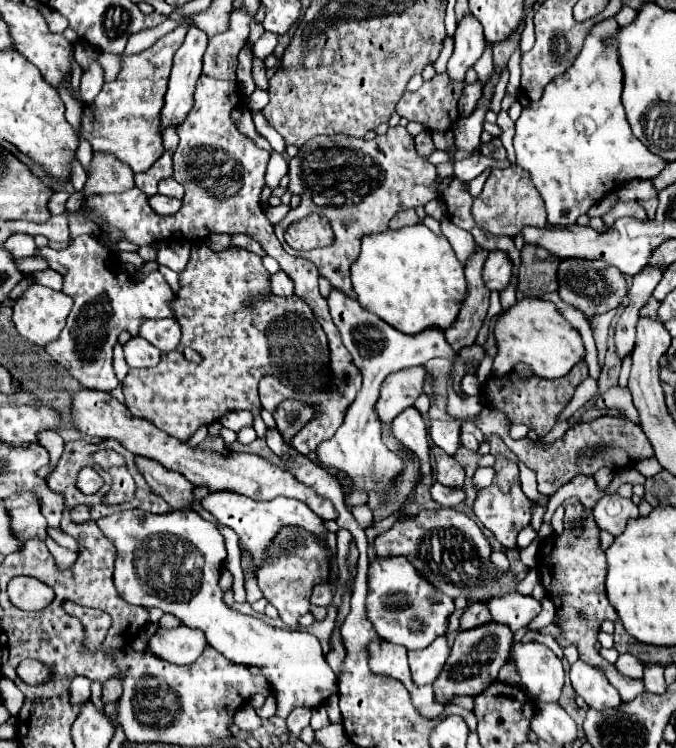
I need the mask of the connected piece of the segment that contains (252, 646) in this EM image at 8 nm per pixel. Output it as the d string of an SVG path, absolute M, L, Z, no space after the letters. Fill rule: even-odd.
M125 510L97 520L103 534L115 544L115 588L129 604L145 608L161 608L167 614L177 616L185 626L199 628L205 632L207 642L221 652L227 660L243 666L259 666L263 676L269 680L273 698L277 700L277 716L287 718L289 712L297 706L315 708L321 706L329 696L337 694L337 676L327 664L319 640L301 630L281 630L265 624L255 616L245 616L223 602L223 590L219 588L221 564L225 562L225 540L215 524L203 520L197 512L175 510L165 516L147 516L141 518L139 510Z

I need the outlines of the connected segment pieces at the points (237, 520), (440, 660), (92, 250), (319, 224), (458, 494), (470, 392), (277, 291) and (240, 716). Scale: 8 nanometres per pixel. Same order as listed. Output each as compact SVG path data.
M215 492L215 494L209 494L201 500L203 508L209 510L223 526L231 528L237 532L239 536L239 546L241 550L249 552L251 556L251 570L253 574L257 574L259 570L259 564L265 564L265 558L267 558L267 550L271 548L271 542L275 540L275 536L279 534L279 530L283 530L285 526L295 526L295 528L303 528L307 534L313 534L315 538L323 540L323 546L329 546L329 556L327 556L327 562L329 566L333 564L333 558L337 554L337 536L335 532L327 530L325 526L325 520L321 520L307 504L299 502L299 500L293 500L293 498L275 498L271 502L257 502L257 500L251 500L247 496L241 496L241 494L233 494L233 492Z
M445 636L437 638L431 646L423 648L423 650L409 652L409 666L411 666L413 682L419 686L431 684L435 680L435 676L443 670L443 664L445 664L449 652L451 650L449 650Z
M91 234L75 238L65 250L53 250L49 246L37 248L35 256L47 260L49 268L63 276L63 292L73 298L73 310L67 318L67 326L57 340L45 346L47 354L67 368L81 384L103 392L115 390L119 380L113 372L111 358L119 334L127 330L132 337L139 336L139 326L145 318L171 318L173 290L157 270L147 274L143 280L129 276L121 268L117 254Z
M309 214L307 218L301 218L297 224L293 222L285 232L285 242L295 250L313 250L331 246L333 242L333 230L327 218L321 214Z
M435 482L431 486L431 498L441 506L457 506L465 498L465 492L461 488L447 488L447 486Z
M463 378L461 380L461 384L459 384L459 390L461 390L461 394L463 396L477 396L479 394L479 382L477 382L477 378Z
M281 270L273 276L269 276L269 292L275 296L291 296L293 294L291 278L285 276Z
M245 702L243 708L239 708L235 712L235 726L239 726L239 730L243 730L243 732L253 732L261 726L261 718L255 714L255 710L249 702Z

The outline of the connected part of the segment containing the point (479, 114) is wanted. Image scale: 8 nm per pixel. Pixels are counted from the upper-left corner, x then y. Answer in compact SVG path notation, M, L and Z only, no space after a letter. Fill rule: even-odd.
M495 70L493 72L493 78L487 82L487 86L485 86L485 94L483 94L483 98L481 98L481 102L479 102L479 108L471 114L471 116L467 116L467 118L461 118L459 122L455 122L455 126L453 126L453 134L455 134L455 146L457 146L457 154L455 154L455 158L457 160L463 160L463 158L467 158L467 156L471 156L477 148L479 148L479 144L481 144L481 140L479 140L479 136L481 136L481 124L483 124L483 120L485 120L485 112L487 112L487 102L489 102L489 98L491 98L491 90L493 90L493 84L495 84L495 80L497 80L497 76L499 76L499 70Z

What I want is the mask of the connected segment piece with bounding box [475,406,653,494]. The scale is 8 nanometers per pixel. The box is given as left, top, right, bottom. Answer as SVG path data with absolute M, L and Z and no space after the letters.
M483 406L481 414L475 420L475 426L485 436L499 436L507 444L507 448L513 450L513 454L519 460L523 460L525 464L529 464L531 470L537 472L537 484L539 484L541 494L555 494L557 488L561 488L563 484L567 484L571 478L575 478L579 474L593 476L603 466L607 466L611 470L629 468L639 458L653 456L653 446L647 440L647 436L641 432L639 426L635 426L627 418L619 420L619 418L605 416L605 418L597 418L589 424L575 424L559 440L555 440L551 444L533 442L527 436L519 438L519 440L513 440L509 436L511 422L507 422L507 418L491 406Z

